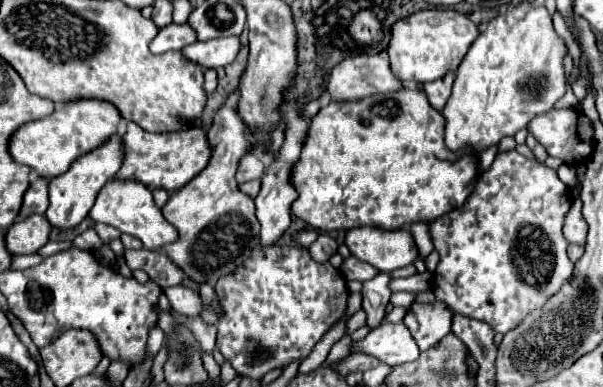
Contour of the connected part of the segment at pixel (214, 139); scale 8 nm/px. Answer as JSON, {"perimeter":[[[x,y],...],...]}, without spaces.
{"perimeter":[[[233,92],[221,110],[217,110],[213,124],[209,128],[209,142],[213,148],[213,158],[205,170],[201,170],[187,186],[175,190],[167,204],[161,208],[167,222],[171,222],[179,238],[171,248],[163,246],[169,260],[181,268],[181,272],[197,284],[215,284],[219,278],[231,274],[239,264],[243,264],[251,250],[259,244],[259,222],[255,216],[253,200],[239,192],[235,182],[235,172],[239,158],[249,154],[251,142],[247,138],[247,128],[239,122],[237,114],[239,94]]]}

